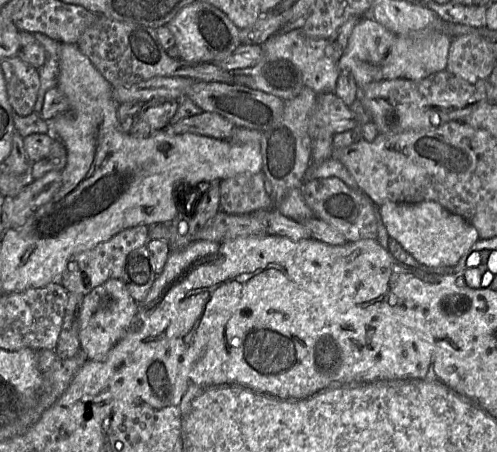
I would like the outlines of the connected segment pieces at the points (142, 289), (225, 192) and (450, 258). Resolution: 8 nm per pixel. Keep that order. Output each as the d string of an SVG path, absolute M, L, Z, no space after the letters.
M146 245L126 257L121 279L136 303L145 300L156 277L154 258Z
M262 171L222 180L219 190L220 211L228 214L250 214L272 207L272 198L265 189Z
M434 201L388 202L378 209L389 237L425 267L454 267L463 254L480 239L472 224Z

